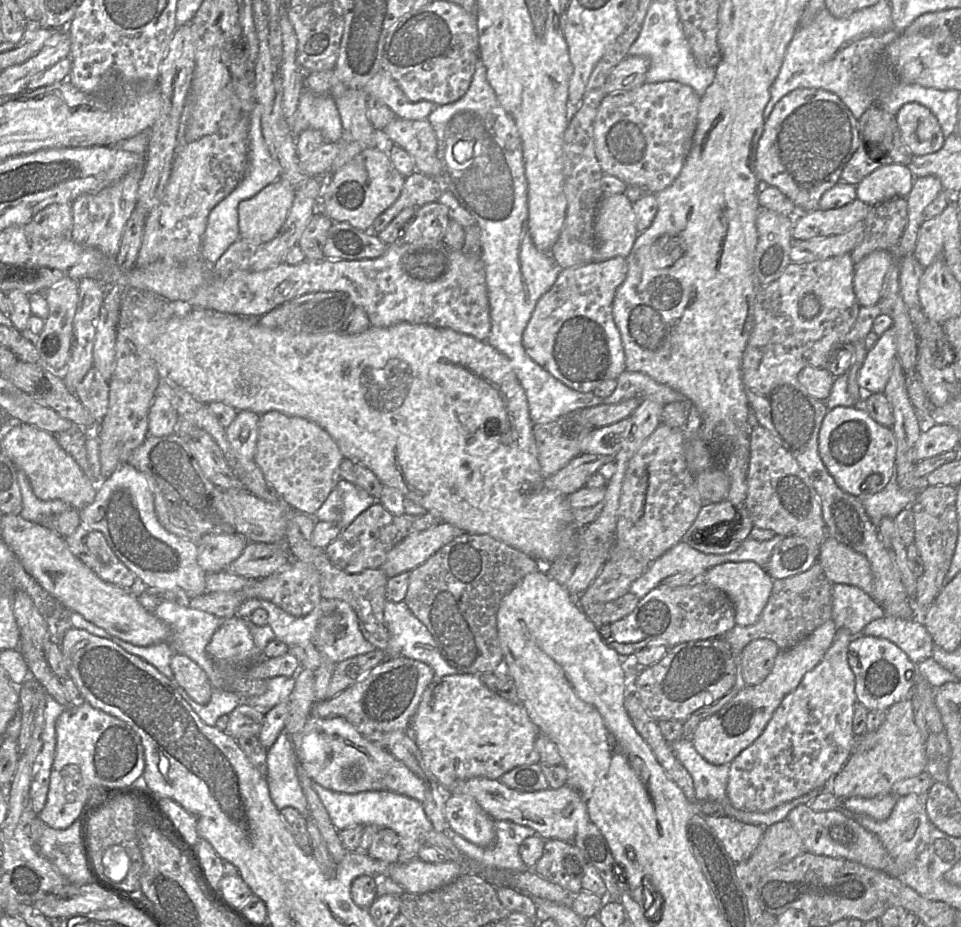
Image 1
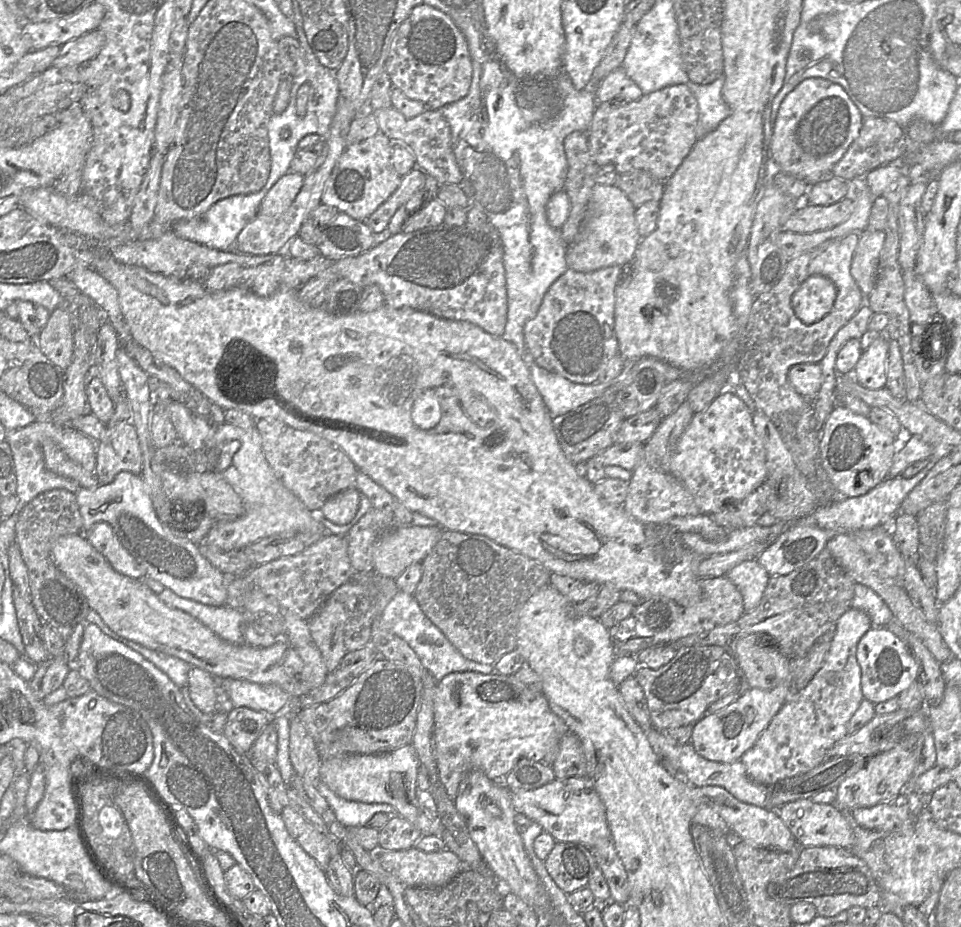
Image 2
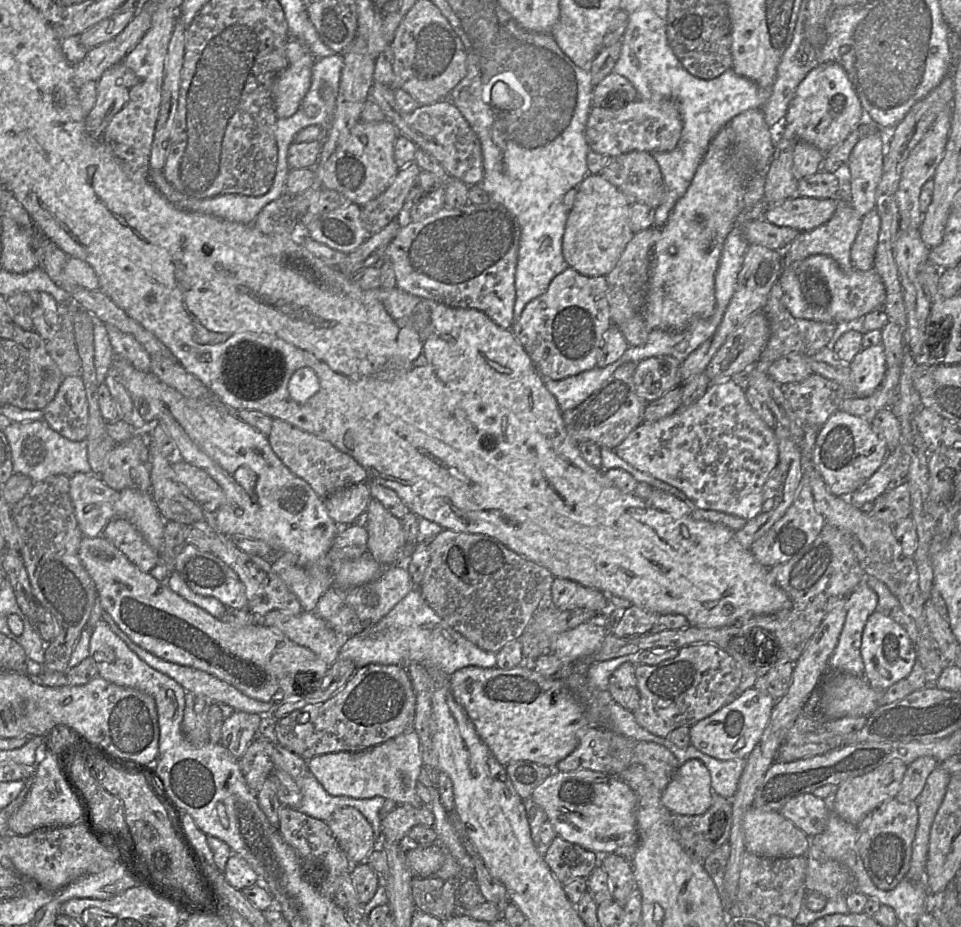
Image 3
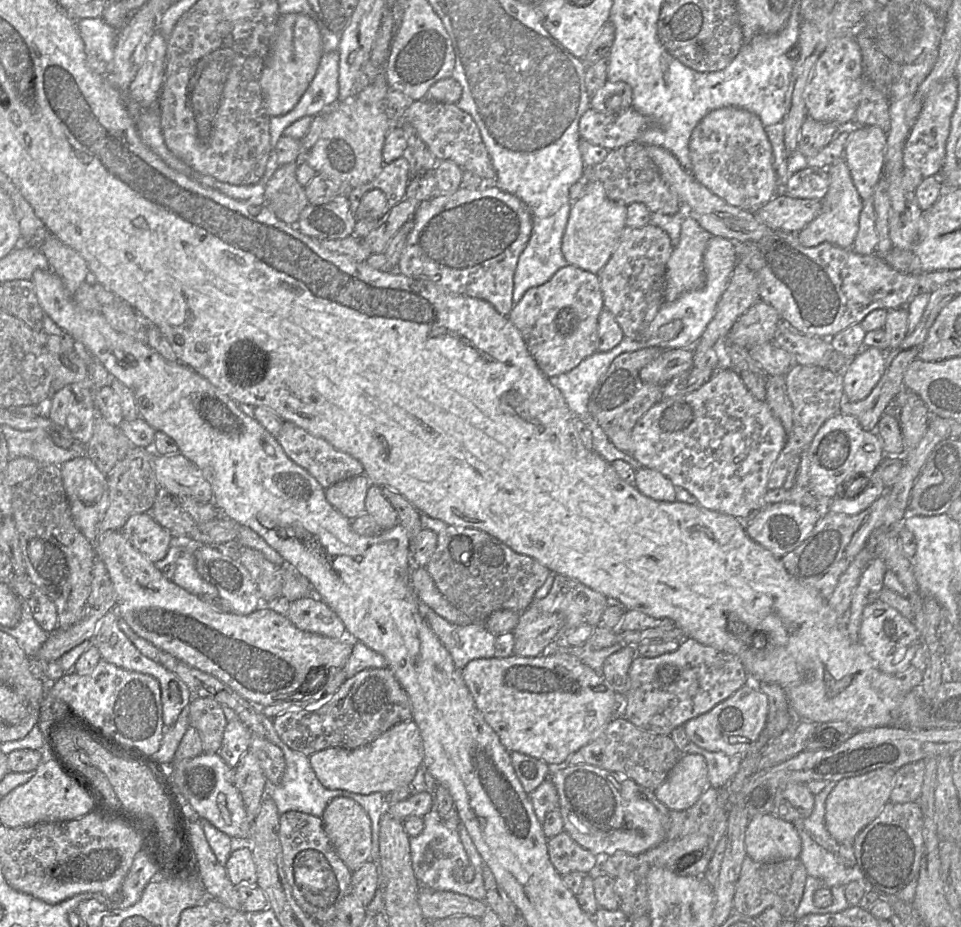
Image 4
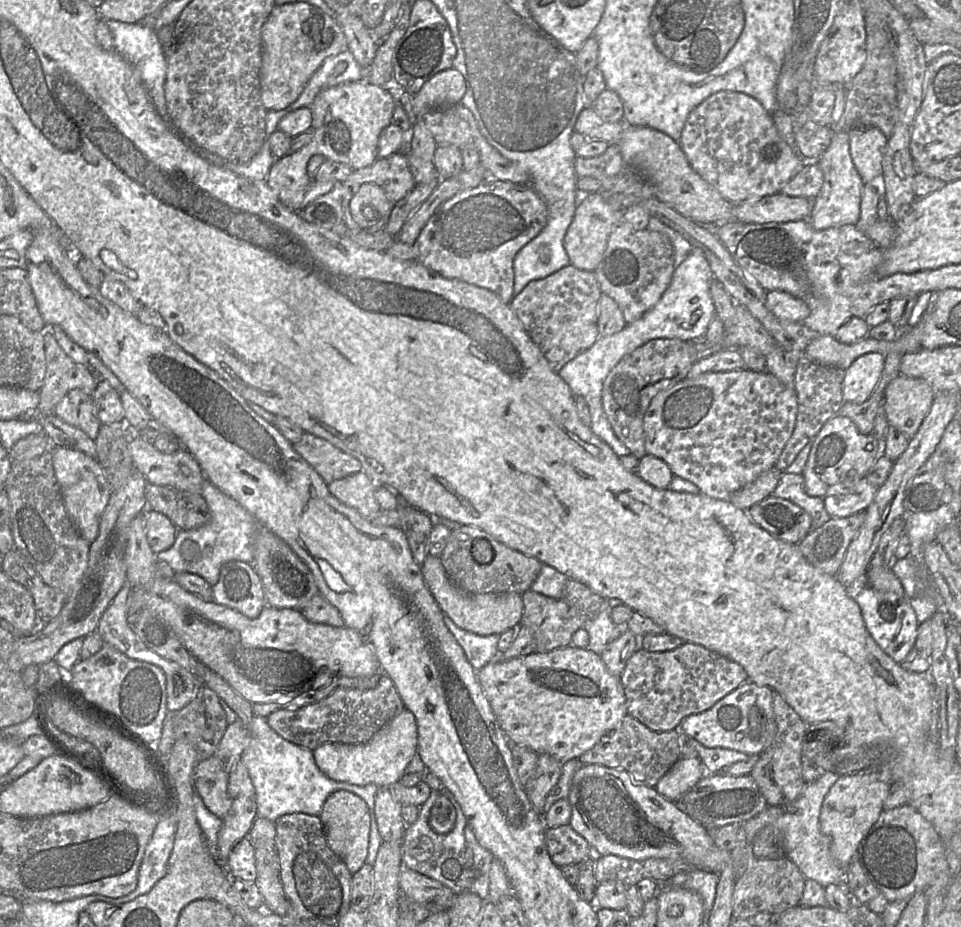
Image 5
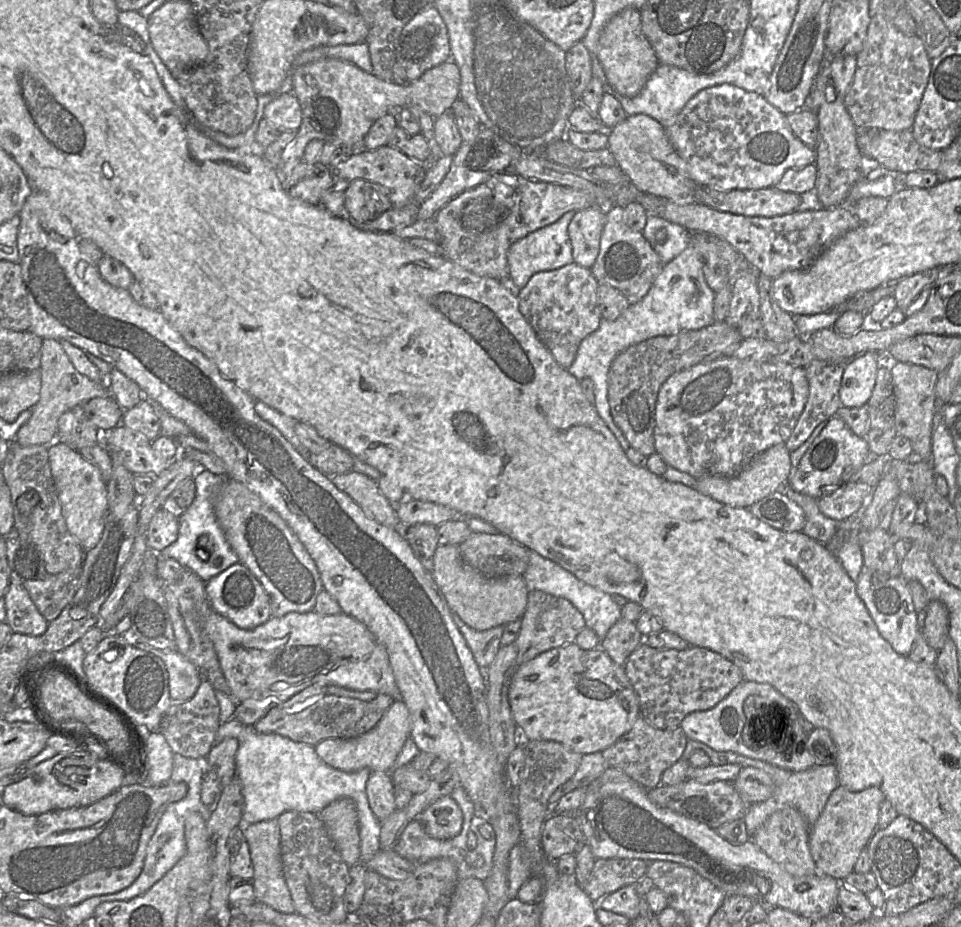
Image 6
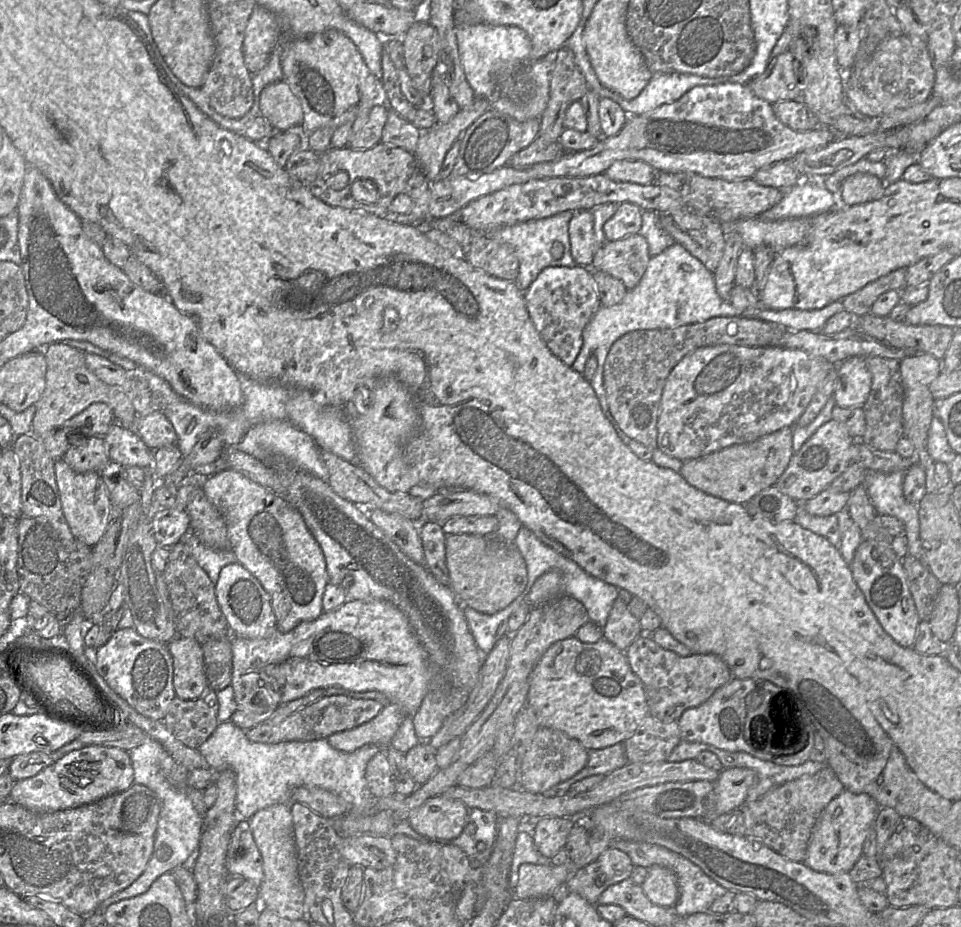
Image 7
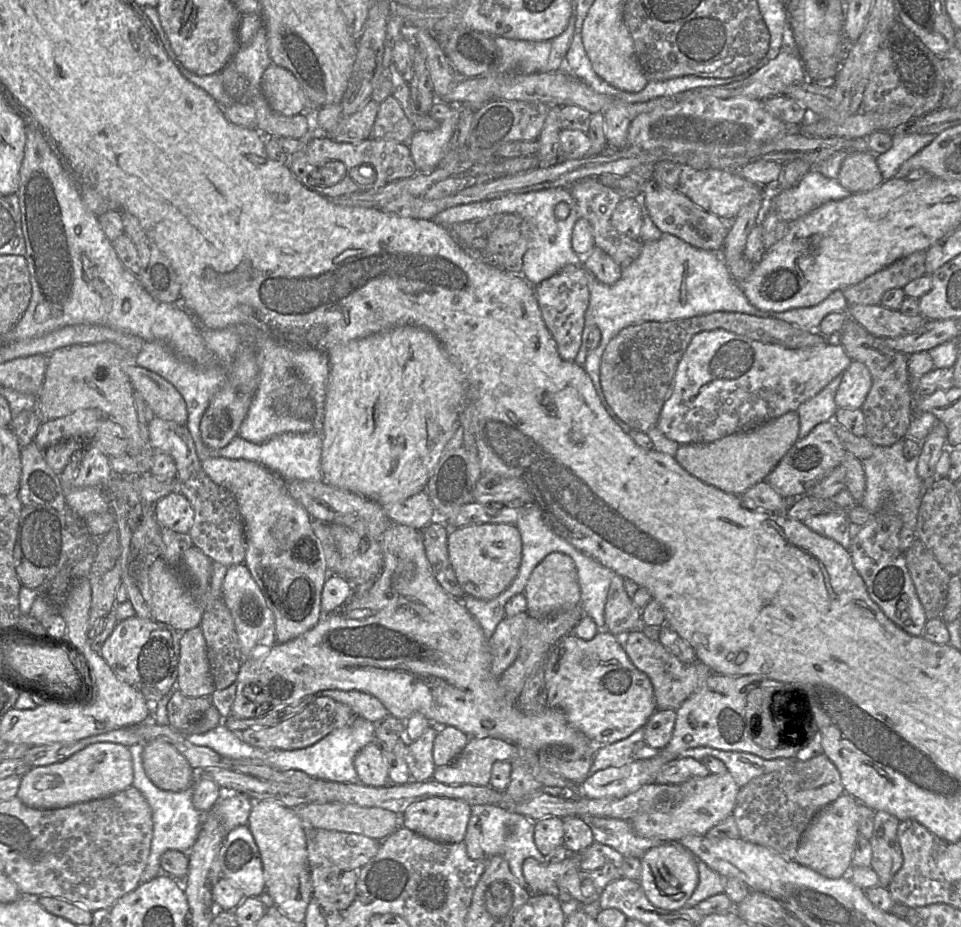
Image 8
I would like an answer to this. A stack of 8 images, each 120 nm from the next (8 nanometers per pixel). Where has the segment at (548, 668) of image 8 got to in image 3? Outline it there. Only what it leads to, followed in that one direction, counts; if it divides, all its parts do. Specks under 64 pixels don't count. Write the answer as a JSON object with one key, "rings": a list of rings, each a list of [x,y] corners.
{"rings":[[[519,665],[504,670],[467,666],[450,675],[450,686],[454,699],[466,712],[477,735],[502,766],[528,761],[555,768],[557,763],[576,749],[589,727],[584,706],[571,694],[565,680],[545,678],[529,667]]]}

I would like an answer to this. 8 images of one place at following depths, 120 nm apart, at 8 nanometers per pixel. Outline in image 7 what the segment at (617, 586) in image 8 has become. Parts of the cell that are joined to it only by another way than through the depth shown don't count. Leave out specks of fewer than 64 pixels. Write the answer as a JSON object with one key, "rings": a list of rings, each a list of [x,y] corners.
{"rings":[[[617,597],[603,628],[603,638],[621,651],[626,651],[641,635],[640,619],[635,617],[620,598]]]}

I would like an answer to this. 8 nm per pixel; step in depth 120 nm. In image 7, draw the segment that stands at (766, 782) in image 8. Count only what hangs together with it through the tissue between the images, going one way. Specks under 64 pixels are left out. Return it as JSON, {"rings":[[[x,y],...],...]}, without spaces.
{"rings":[[[827,765],[813,775],[804,775],[770,789],[741,809],[746,827],[745,836],[754,838],[787,859],[803,863],[812,828],[827,804],[844,789],[834,771]]]}

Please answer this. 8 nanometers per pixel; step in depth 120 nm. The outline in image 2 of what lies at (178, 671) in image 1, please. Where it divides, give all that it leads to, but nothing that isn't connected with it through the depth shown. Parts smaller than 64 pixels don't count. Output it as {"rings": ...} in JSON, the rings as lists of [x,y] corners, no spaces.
{"rings":[[[191,667],[187,688],[197,708],[206,714],[213,714],[217,704],[217,680],[209,672]]]}

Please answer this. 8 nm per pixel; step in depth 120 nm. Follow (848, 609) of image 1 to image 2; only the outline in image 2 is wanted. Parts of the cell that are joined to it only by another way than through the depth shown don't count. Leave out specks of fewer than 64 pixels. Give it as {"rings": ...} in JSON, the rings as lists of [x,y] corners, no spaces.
{"rings":[[[855,584],[851,608],[864,611],[870,617],[872,627],[885,627],[894,621],[893,614],[883,599],[862,584]]]}

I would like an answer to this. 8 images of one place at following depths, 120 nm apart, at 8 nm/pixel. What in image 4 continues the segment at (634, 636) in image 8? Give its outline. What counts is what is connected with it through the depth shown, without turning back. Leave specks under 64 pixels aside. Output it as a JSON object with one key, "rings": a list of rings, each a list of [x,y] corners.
{"rings":[[[685,638],[675,651],[655,658],[637,655],[628,677],[624,717],[637,728],[656,735],[670,735],[674,728],[710,711],[751,682],[735,655],[703,645],[692,638]]]}

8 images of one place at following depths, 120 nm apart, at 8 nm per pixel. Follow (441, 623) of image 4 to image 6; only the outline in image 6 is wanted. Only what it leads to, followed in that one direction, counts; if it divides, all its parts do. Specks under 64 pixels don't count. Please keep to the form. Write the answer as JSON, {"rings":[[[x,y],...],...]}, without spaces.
{"rings":[[[452,612],[451,617],[465,638],[478,667],[486,669],[501,647],[501,636],[505,626],[499,625],[479,631],[468,626],[456,613]]]}

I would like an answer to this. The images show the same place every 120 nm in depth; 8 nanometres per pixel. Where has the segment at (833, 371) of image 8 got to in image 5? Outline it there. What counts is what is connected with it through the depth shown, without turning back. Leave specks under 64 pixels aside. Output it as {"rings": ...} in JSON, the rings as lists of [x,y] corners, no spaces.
{"rings":[[[735,369],[725,372],[707,372],[695,378],[685,377],[670,387],[660,391],[651,400],[643,420],[646,454],[665,461],[674,475],[693,482],[700,488],[700,493],[707,496],[728,500],[730,495],[754,481],[761,473],[773,468],[785,444],[790,438],[797,416],[797,393],[794,388],[784,385],[770,372],[754,372],[749,369]]]}

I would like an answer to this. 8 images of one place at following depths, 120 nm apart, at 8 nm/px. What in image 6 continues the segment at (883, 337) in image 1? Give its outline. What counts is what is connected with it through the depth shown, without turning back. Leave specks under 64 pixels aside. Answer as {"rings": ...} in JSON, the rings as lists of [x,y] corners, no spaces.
{"rings":[[[868,351],[844,365],[839,398],[842,406],[861,407],[867,404],[875,386],[877,371],[887,355]]]}

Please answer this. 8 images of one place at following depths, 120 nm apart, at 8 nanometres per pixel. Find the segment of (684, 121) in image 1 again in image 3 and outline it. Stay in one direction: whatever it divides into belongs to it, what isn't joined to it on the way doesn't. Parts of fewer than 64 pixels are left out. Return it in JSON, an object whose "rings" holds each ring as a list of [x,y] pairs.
{"rings":[[[636,99],[621,109],[592,106],[586,124],[589,149],[609,157],[632,151],[649,153],[673,150],[682,133],[683,121],[678,103],[671,99]]]}

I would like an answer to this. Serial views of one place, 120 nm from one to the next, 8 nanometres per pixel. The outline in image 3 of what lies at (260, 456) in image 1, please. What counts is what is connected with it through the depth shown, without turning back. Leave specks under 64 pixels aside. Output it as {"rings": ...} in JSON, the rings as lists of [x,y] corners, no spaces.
{"rings":[[[273,419],[267,439],[282,463],[294,475],[305,480],[322,499],[346,486],[368,481],[366,470],[350,455],[339,451],[330,442],[301,431],[280,419]]]}

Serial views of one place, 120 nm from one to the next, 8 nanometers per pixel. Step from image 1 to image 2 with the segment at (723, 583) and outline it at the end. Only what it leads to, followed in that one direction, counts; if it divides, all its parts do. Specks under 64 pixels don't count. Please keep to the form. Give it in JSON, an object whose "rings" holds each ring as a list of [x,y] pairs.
{"rings":[[[757,560],[744,561],[725,574],[743,598],[744,612],[753,611],[760,603],[769,574]]]}

